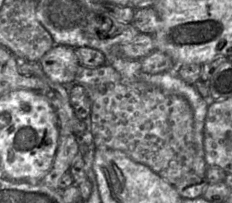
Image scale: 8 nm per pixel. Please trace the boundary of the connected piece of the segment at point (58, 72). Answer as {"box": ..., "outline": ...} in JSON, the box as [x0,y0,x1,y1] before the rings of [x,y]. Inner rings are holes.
{"box":[39,45,80,86],"outline":[[[54,45],[39,61],[46,76],[54,83],[71,86],[80,69],[76,49],[66,45]]]}

